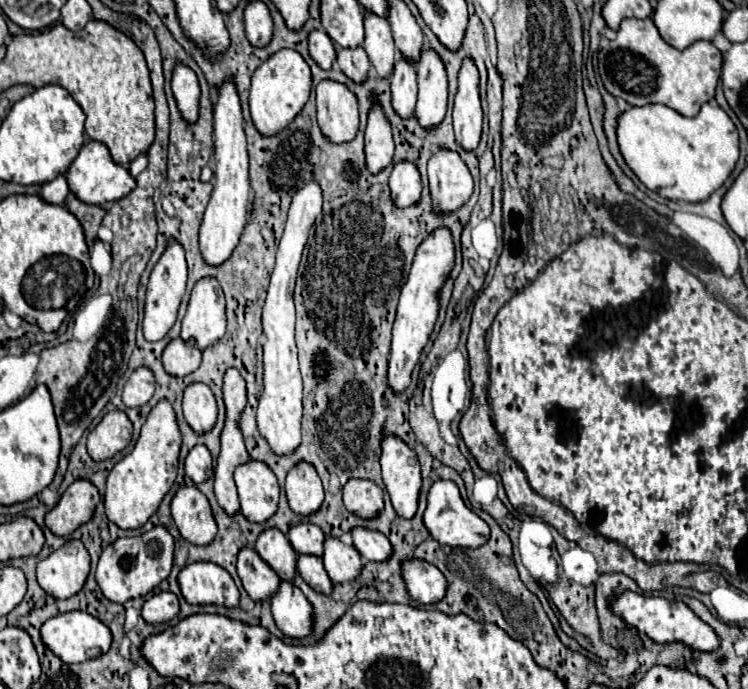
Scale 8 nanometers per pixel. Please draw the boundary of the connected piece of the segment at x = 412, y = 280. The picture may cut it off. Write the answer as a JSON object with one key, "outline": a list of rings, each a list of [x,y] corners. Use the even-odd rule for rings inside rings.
{"outline":[[[441,226],[433,230],[417,248],[413,266],[405,286],[401,288],[401,298],[397,306],[397,318],[393,326],[393,342],[391,342],[391,358],[389,358],[389,384],[393,392],[403,392],[411,384],[411,372],[419,362],[421,350],[429,342],[433,326],[439,316],[439,294],[449,278],[449,272],[455,262],[455,246],[451,230]]]}

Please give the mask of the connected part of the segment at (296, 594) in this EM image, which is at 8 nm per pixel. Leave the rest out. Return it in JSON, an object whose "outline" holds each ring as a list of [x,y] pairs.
{"outline":[[[281,582],[277,594],[271,598],[271,610],[273,610],[273,618],[277,622],[277,628],[289,636],[289,638],[305,638],[313,632],[313,606],[311,602],[305,598],[305,594],[293,586],[291,582]]]}

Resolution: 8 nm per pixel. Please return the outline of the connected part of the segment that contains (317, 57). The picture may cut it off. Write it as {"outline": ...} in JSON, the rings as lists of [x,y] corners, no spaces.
{"outline":[[[311,30],[309,36],[307,36],[307,42],[309,42],[309,54],[311,58],[323,68],[323,70],[329,70],[335,62],[335,44],[333,40],[327,36],[325,30]]]}

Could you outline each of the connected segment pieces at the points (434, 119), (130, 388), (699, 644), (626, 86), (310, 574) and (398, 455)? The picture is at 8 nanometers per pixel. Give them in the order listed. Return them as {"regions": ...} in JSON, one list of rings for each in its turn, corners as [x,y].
{"regions":[[[[423,48],[419,54],[417,72],[419,98],[415,114],[419,116],[419,122],[429,128],[431,124],[439,124],[447,112],[447,70],[435,50]]],[[[145,366],[137,368],[123,388],[123,404],[127,408],[139,408],[151,400],[155,392],[155,378],[153,372]]],[[[623,592],[613,598],[611,608],[627,624],[635,626],[639,632],[645,632],[657,644],[681,642],[687,648],[699,650],[699,652],[715,652],[719,648],[719,636],[685,602],[679,602],[679,600],[671,602],[661,596],[643,596],[643,594],[635,594],[635,592]]],[[[627,18],[627,20],[623,20],[623,24],[617,32],[617,38],[611,40],[605,48],[601,48],[597,56],[599,56],[599,72],[601,72],[603,84],[613,96],[623,98],[631,106],[665,104],[687,118],[695,118],[699,114],[701,106],[715,98],[715,88],[717,88],[717,82],[721,78],[721,64],[723,64],[723,54],[711,42],[705,42],[705,40],[695,42],[687,50],[673,48],[671,44],[667,44],[661,38],[657,26],[653,24],[651,18],[643,18],[643,20]]],[[[299,556],[297,558],[297,570],[303,576],[303,580],[315,588],[321,594],[331,594],[333,592],[333,582],[323,566],[323,560],[317,556]]],[[[385,436],[381,448],[383,482],[391,496],[391,504],[401,518],[413,518],[421,492],[419,460],[415,452],[395,436]]]]}

